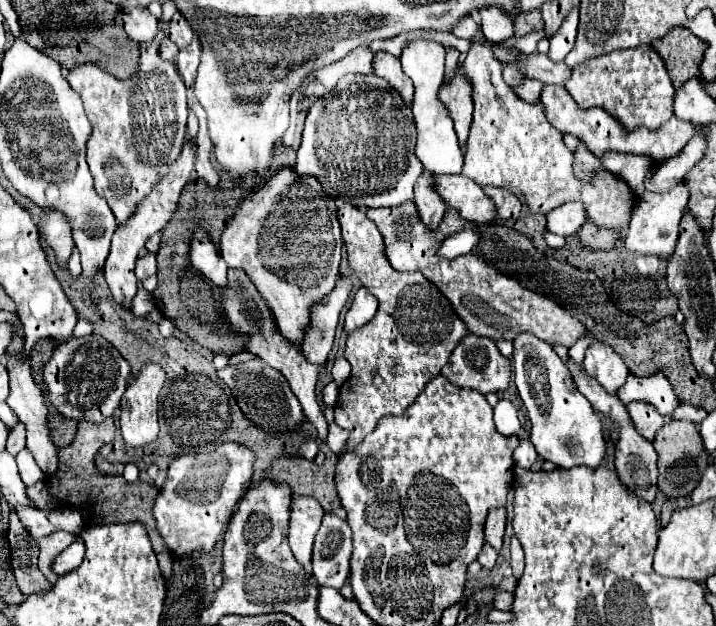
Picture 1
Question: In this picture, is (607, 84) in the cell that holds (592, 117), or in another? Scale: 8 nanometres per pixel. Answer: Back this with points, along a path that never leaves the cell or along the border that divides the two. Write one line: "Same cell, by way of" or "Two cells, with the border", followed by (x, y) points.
Two cells, with the border (564, 85), (567, 92), (573, 97), (573, 100), (579, 105), (579, 108), (599, 107), (615, 118), (627, 132), (636, 129), (655, 131), (674, 117)

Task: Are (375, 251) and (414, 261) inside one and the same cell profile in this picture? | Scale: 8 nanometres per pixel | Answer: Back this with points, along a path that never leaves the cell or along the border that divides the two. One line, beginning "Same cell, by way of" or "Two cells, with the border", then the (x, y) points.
Two cells, with the border (365, 209), (366, 215), (377, 224), (379, 230), (383, 233), (385, 254), (391, 266), (401, 272), (421, 273), (447, 297), (455, 314), (464, 324)

